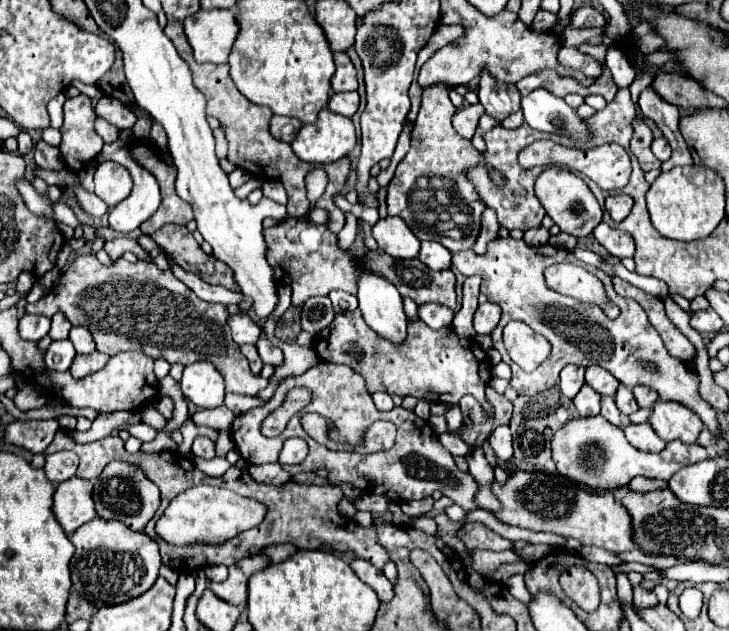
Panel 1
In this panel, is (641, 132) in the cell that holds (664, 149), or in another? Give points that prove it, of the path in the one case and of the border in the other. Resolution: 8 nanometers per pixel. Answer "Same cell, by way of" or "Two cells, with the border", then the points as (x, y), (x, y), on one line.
Two cells, with the border (654, 139), (651, 150), (653, 151), (653, 154), (662, 163)

